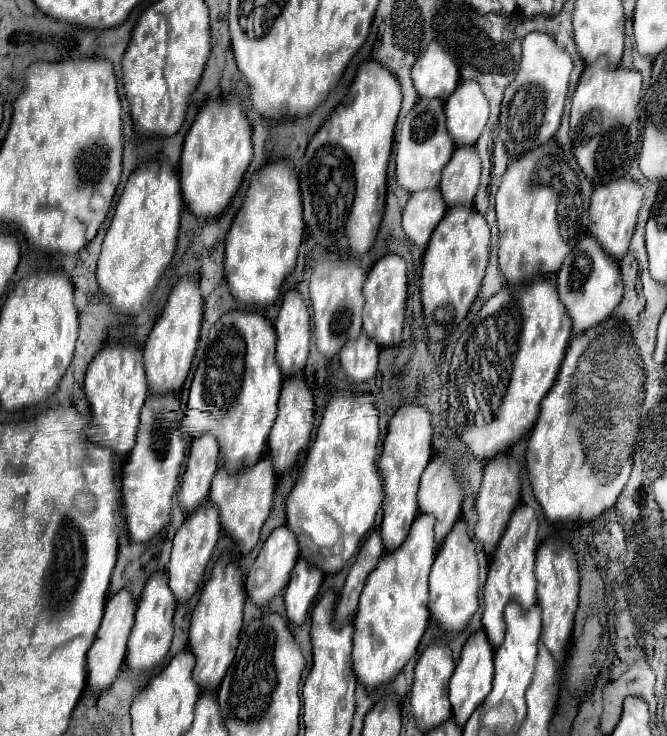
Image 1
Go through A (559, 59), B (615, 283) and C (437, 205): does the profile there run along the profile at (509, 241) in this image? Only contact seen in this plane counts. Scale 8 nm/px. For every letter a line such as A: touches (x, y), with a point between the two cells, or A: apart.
A: touches (532, 148)
B: touches (574, 244)
C: apart

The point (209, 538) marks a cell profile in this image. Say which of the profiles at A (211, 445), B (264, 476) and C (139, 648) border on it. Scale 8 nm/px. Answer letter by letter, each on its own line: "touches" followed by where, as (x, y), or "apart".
A: touches (198, 506)
B: touches (217, 513)
C: touches (171, 587)

